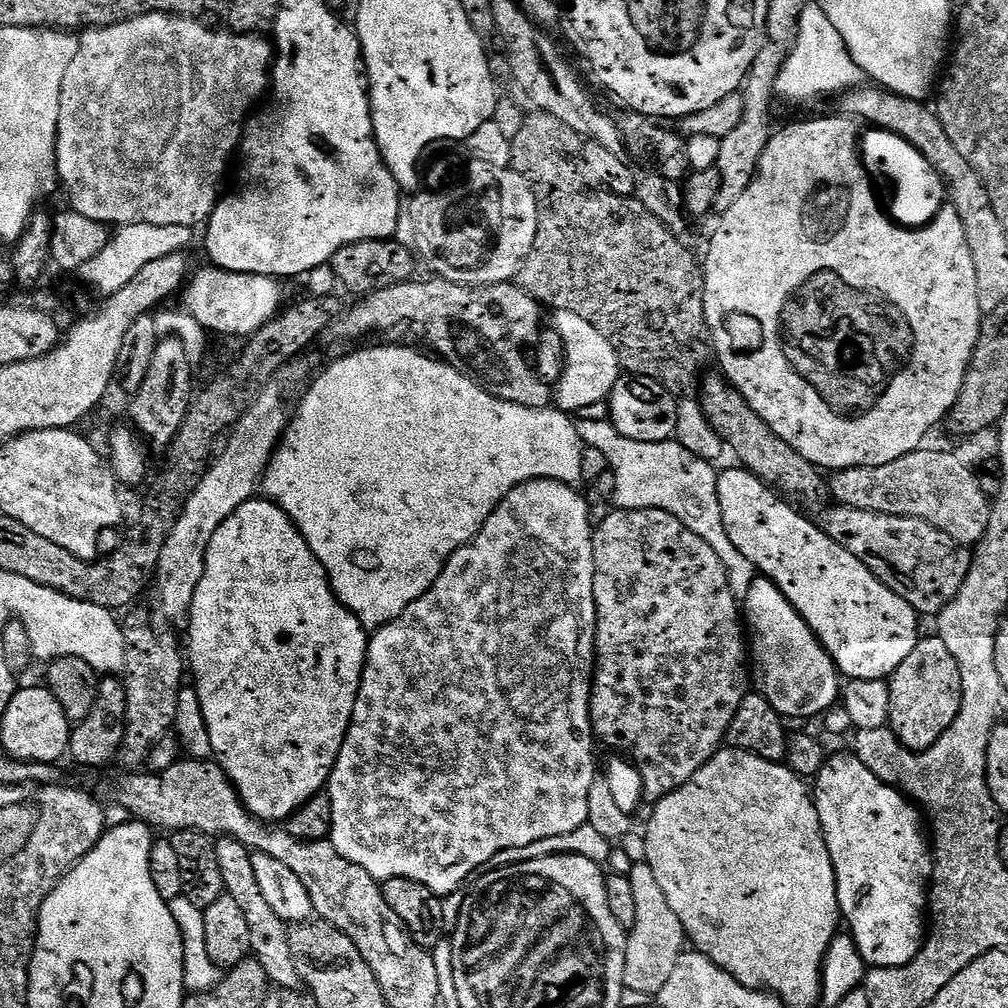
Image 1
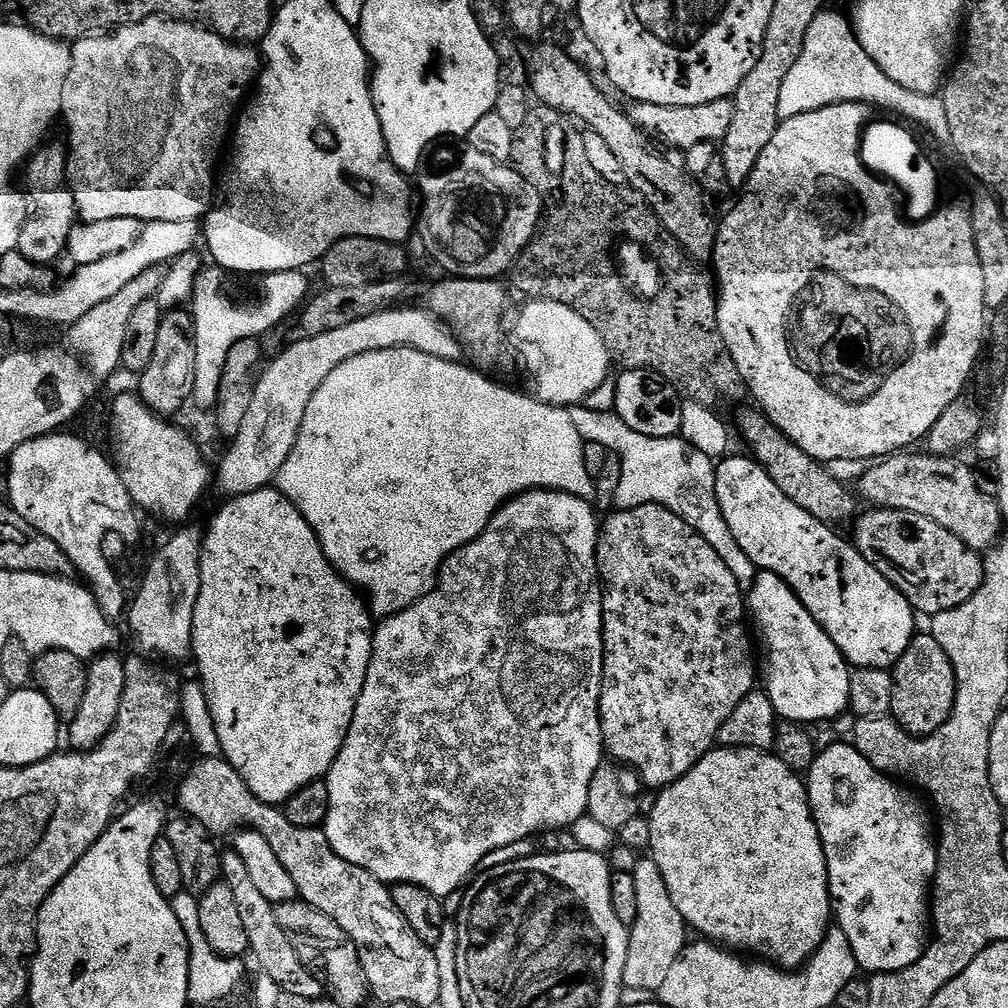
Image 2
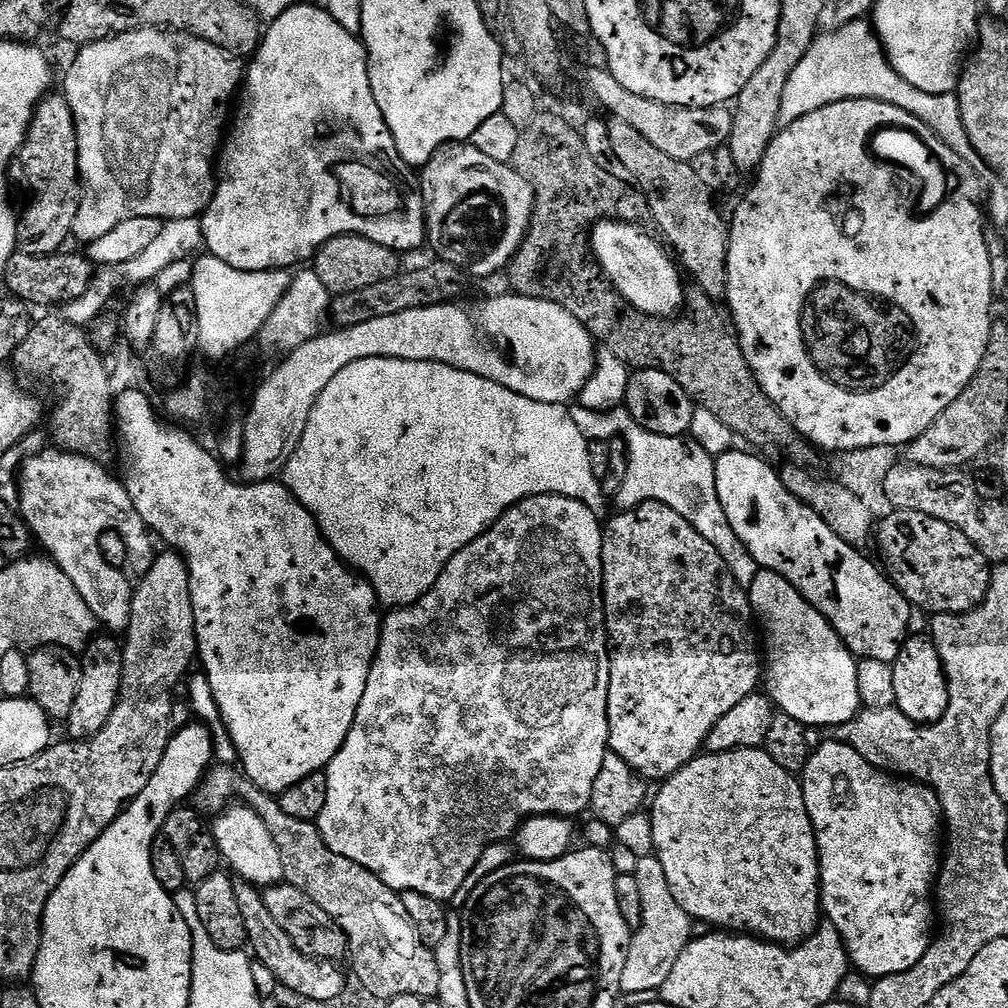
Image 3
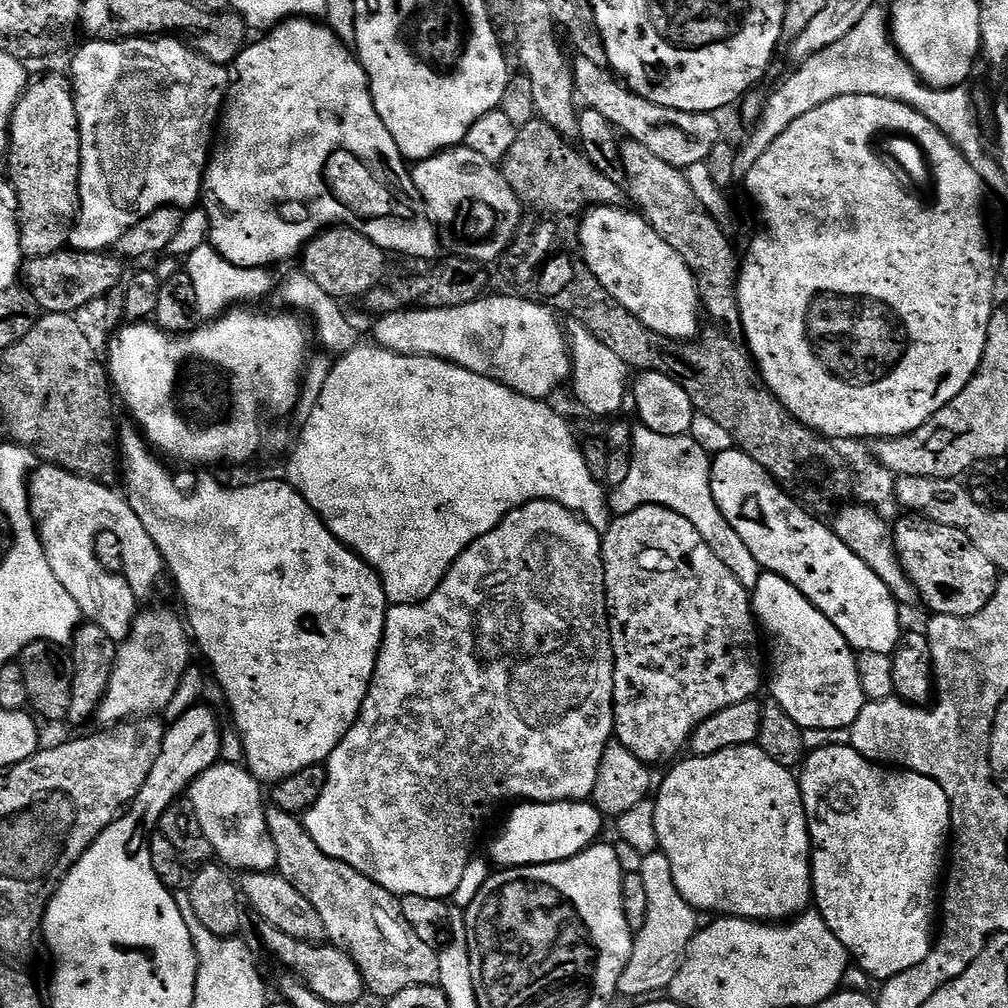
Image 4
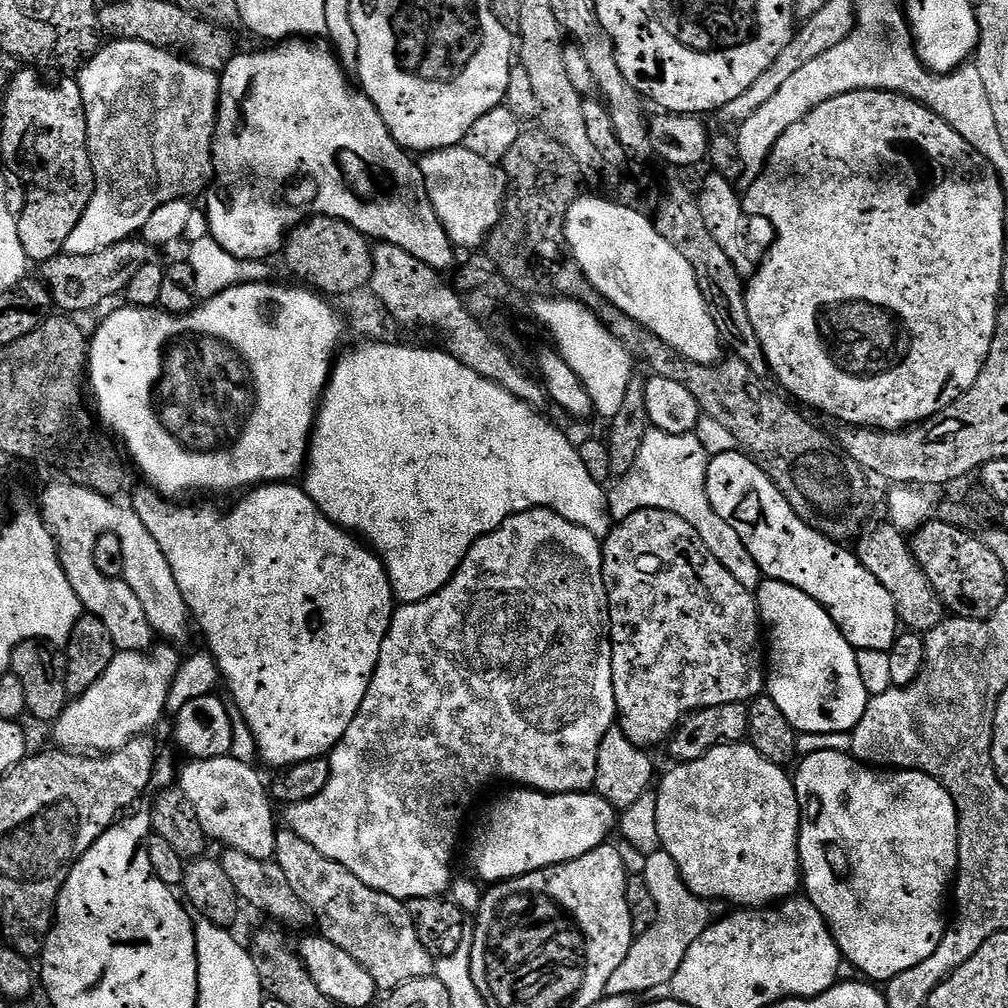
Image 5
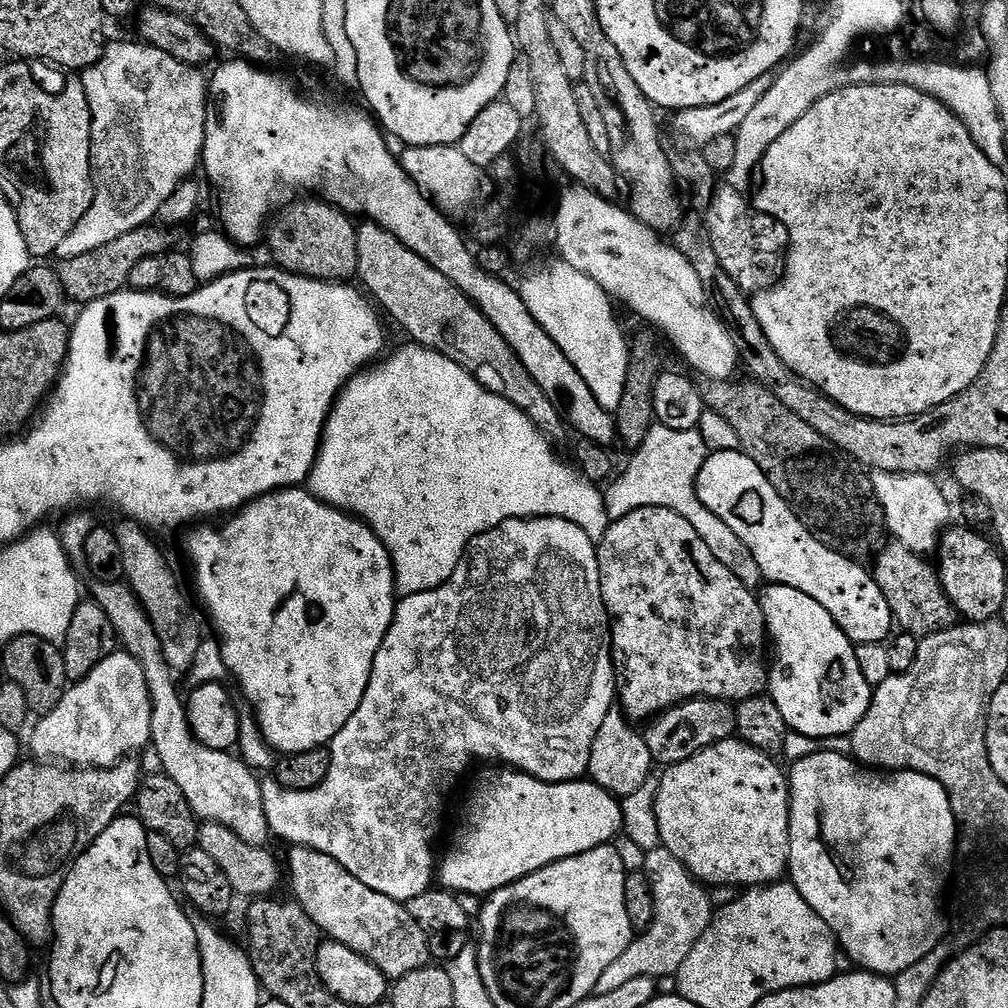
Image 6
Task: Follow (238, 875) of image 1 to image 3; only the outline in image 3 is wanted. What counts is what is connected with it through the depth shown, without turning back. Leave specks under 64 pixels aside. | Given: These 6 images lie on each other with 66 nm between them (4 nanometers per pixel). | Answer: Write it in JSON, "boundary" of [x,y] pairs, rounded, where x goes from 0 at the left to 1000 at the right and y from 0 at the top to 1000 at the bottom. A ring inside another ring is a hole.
{"boundary":[[[232,872],[232,888],[236,891],[236,903],[240,906],[240,915],[244,919],[246,928],[245,939],[255,953],[264,958],[272,966],[275,977],[292,982],[293,986],[302,991],[312,991],[316,994],[325,994],[335,990],[343,981],[341,964],[333,954],[318,954],[311,949],[304,948],[294,941],[288,927],[272,915],[264,897],[259,882],[243,873]]]}

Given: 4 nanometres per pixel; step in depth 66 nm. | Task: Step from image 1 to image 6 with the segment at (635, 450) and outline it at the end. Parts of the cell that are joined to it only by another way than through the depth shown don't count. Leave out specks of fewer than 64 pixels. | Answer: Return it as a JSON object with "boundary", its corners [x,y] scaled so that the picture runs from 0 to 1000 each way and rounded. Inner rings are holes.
{"boundary":[[[653,419],[647,424],[645,431],[641,431],[641,438],[637,438],[637,442],[626,449],[627,457],[624,458],[623,465],[616,472],[614,469],[602,481],[599,501],[603,507],[603,515],[612,516],[634,504],[669,506],[677,510],[677,514],[681,514],[681,518],[685,518],[688,526],[692,526],[692,534],[696,534],[696,538],[704,542],[708,554],[712,554],[712,558],[716,558],[716,562],[720,562],[720,565],[724,565],[724,569],[728,569],[732,577],[747,585],[753,584],[756,572],[752,558],[748,558],[748,550],[744,550],[736,534],[732,534],[732,530],[728,530],[728,526],[724,526],[724,522],[716,518],[716,514],[704,510],[704,506],[696,502],[690,489],[690,475],[703,451],[704,447],[694,428],[662,425]]]}

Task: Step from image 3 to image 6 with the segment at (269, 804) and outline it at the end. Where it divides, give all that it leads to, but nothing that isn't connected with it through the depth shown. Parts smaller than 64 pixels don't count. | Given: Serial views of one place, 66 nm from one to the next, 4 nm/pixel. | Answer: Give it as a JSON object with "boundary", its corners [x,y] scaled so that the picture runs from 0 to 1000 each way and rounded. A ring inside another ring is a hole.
{"boundary":[[[290,839],[285,844],[284,873],[285,876],[286,873],[290,876],[291,886],[289,885],[289,888],[294,896],[300,899],[300,903],[304,903],[304,907],[308,907],[310,914],[316,919],[318,926],[324,932],[339,935],[339,938],[347,938],[347,942],[351,942],[355,946],[359,946],[359,950],[371,954],[371,958],[375,958],[375,962],[379,962],[379,966],[389,974],[407,966],[407,962],[426,959],[427,949],[423,927],[419,927],[415,915],[411,915],[411,911],[407,911],[404,900],[398,894],[383,891],[383,887],[375,887],[375,883],[367,883],[367,879],[363,879],[363,875],[355,875],[355,871],[351,871],[351,867],[347,867],[347,863],[343,863],[338,857],[331,855],[331,851],[327,851],[315,843]]]}

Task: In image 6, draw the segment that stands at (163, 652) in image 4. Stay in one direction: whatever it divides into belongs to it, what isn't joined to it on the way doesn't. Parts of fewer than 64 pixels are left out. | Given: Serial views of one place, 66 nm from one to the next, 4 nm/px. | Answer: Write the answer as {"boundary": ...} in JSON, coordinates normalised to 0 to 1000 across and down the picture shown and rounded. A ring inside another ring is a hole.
{"boundary":[[[126,649],[106,651],[85,673],[66,684],[54,704],[37,713],[40,715],[32,726],[33,751],[44,756],[63,756],[79,764],[111,762],[138,742],[148,741],[150,707],[145,669],[135,653]]]}

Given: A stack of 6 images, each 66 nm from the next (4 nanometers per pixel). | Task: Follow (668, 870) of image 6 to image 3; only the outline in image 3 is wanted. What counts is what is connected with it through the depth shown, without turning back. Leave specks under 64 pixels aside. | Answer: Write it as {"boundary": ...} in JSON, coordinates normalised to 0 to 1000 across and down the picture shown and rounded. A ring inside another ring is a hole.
{"boundary":[[[650,847],[632,852],[629,858],[629,868],[633,871],[633,888],[637,890],[637,915],[627,925],[615,983],[635,988],[638,984],[654,985],[661,970],[665,970],[665,962],[669,962],[673,946],[677,946],[677,942],[681,942],[681,938],[688,932],[688,914],[681,907],[681,903],[677,903],[677,899],[673,899],[673,894],[665,883],[665,875],[661,875],[657,855],[653,855]]]}

